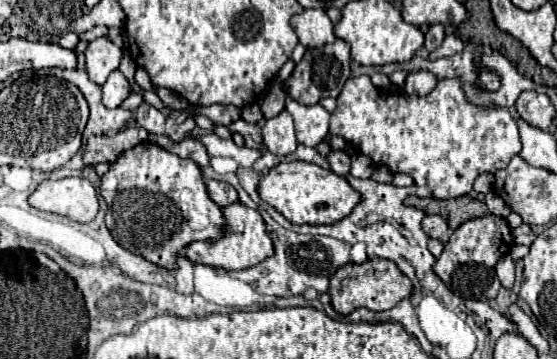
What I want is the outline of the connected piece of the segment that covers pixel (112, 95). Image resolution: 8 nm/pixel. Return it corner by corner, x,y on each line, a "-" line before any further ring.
116,69
108,75
106,83
102,85
102,103
108,107
108,109
114,109
118,107
126,97
130,95
130,87
128,87
128,81
126,77

